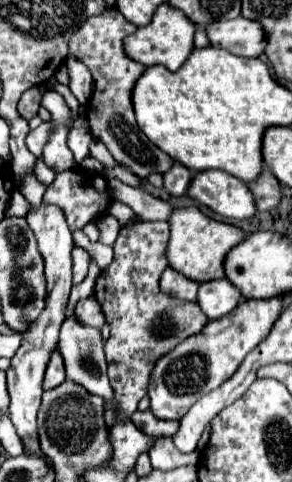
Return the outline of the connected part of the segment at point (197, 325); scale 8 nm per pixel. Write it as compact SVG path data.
M139 221L123 227L113 245L115 259L97 279L95 299L99 301L107 323L111 323L111 337L105 341L105 355L115 401L113 407L107 405L107 429L111 429L117 419L131 419L139 399L147 395L147 383L155 361L171 351L179 341L205 327L205 315L195 303L159 291L159 277L163 269L167 269L167 239L169 225L163 221Z

